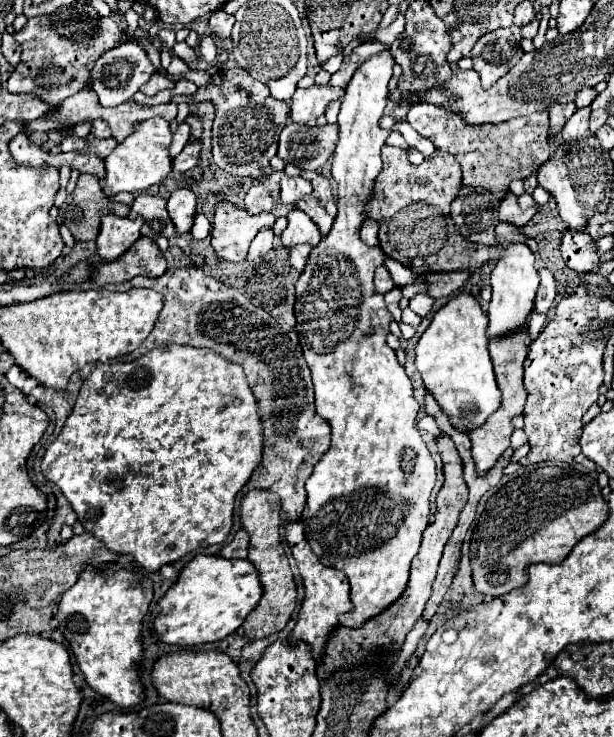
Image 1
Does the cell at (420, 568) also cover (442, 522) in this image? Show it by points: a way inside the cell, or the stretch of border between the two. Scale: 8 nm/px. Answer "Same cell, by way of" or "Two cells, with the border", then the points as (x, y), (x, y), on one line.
Same cell, by way of (431, 546)

